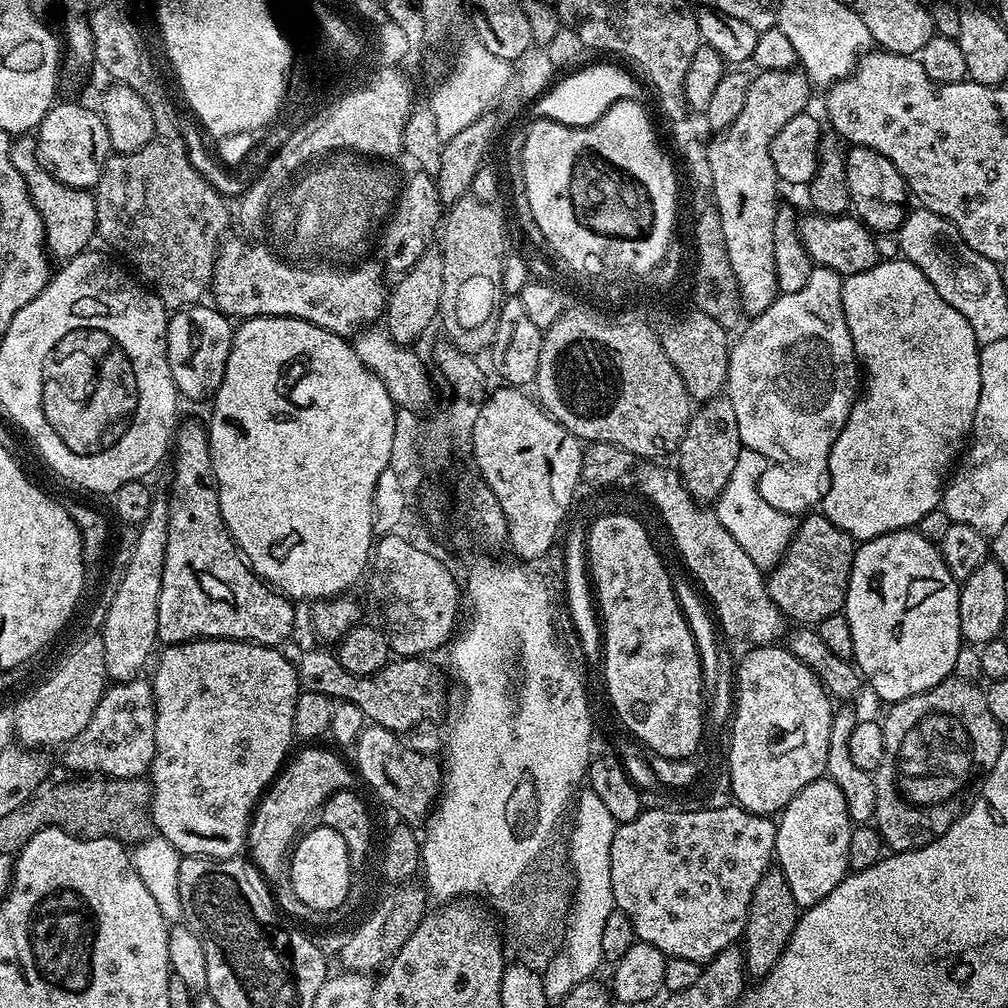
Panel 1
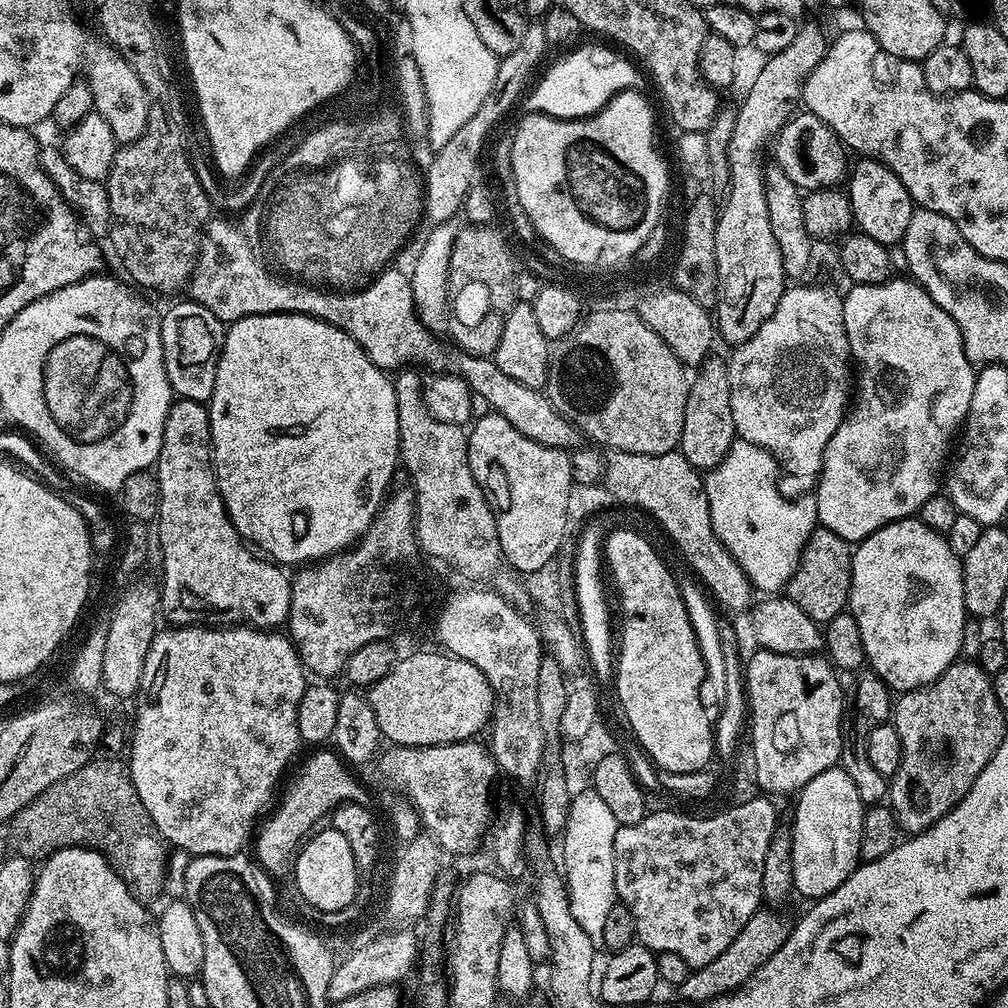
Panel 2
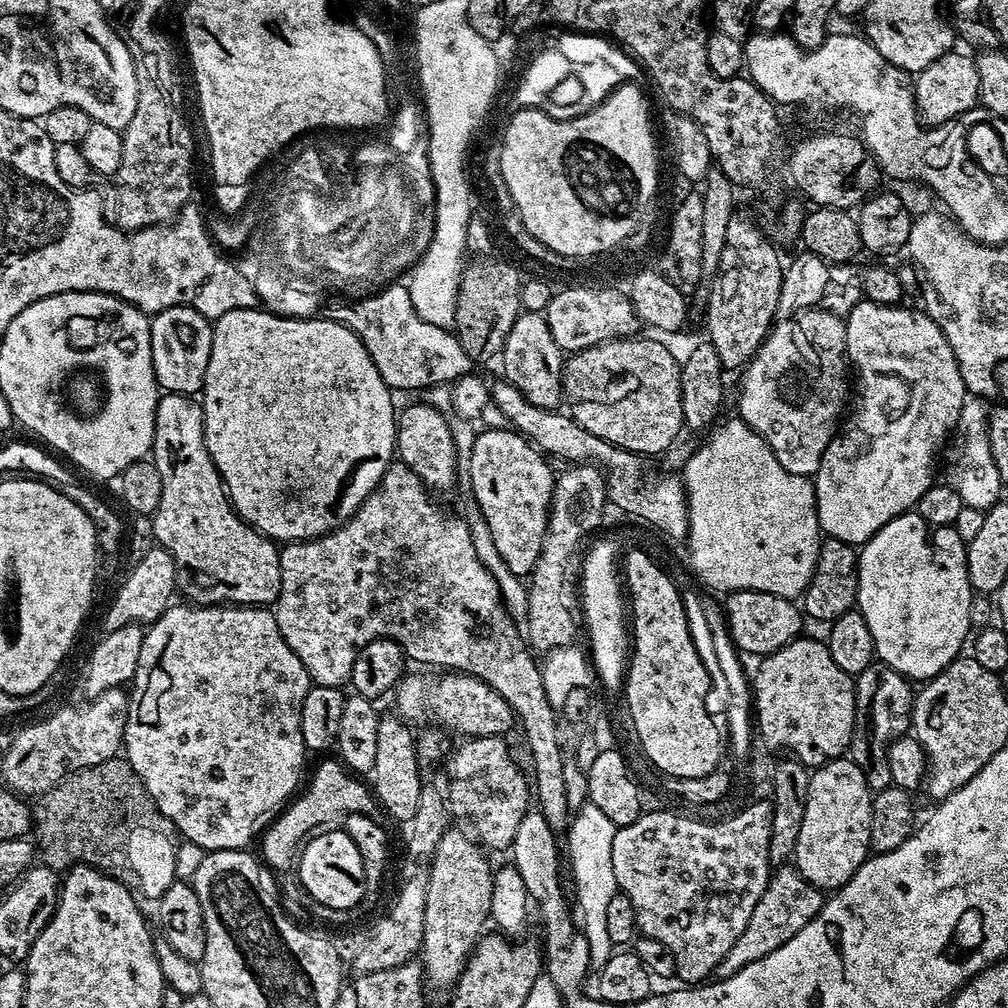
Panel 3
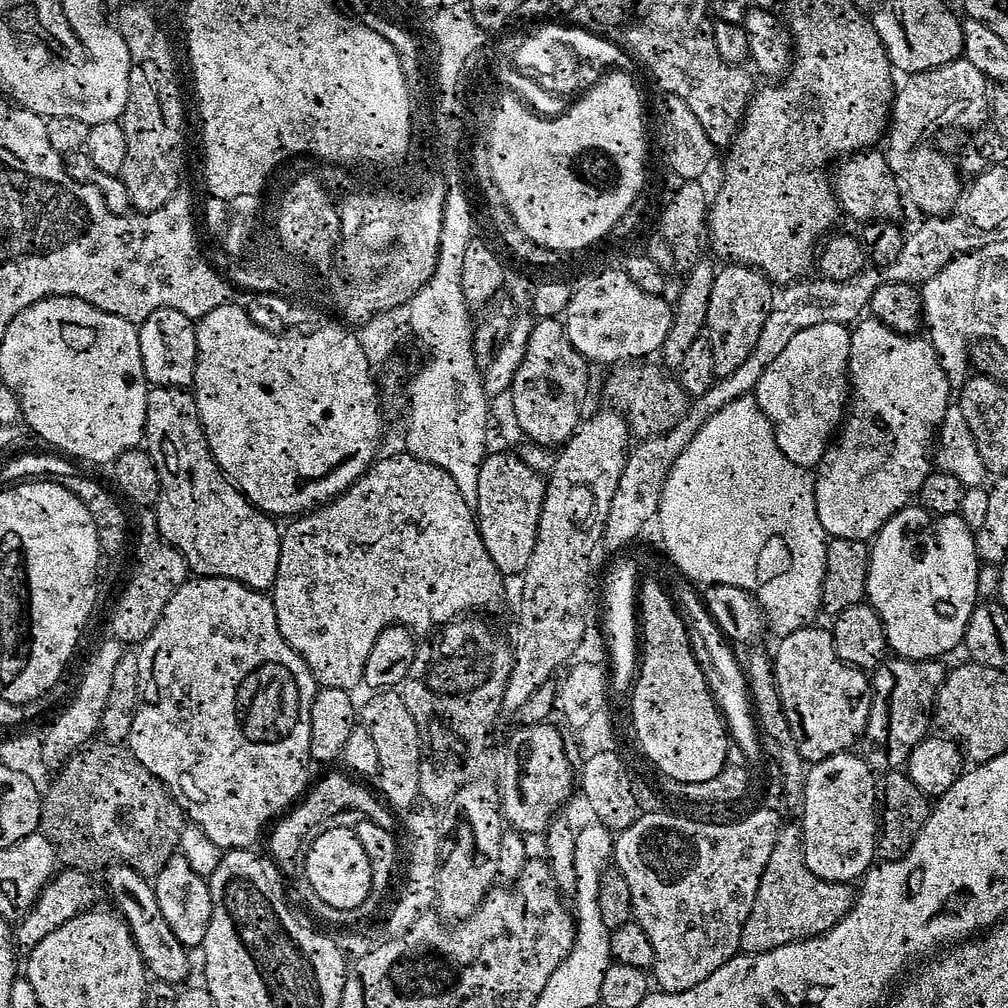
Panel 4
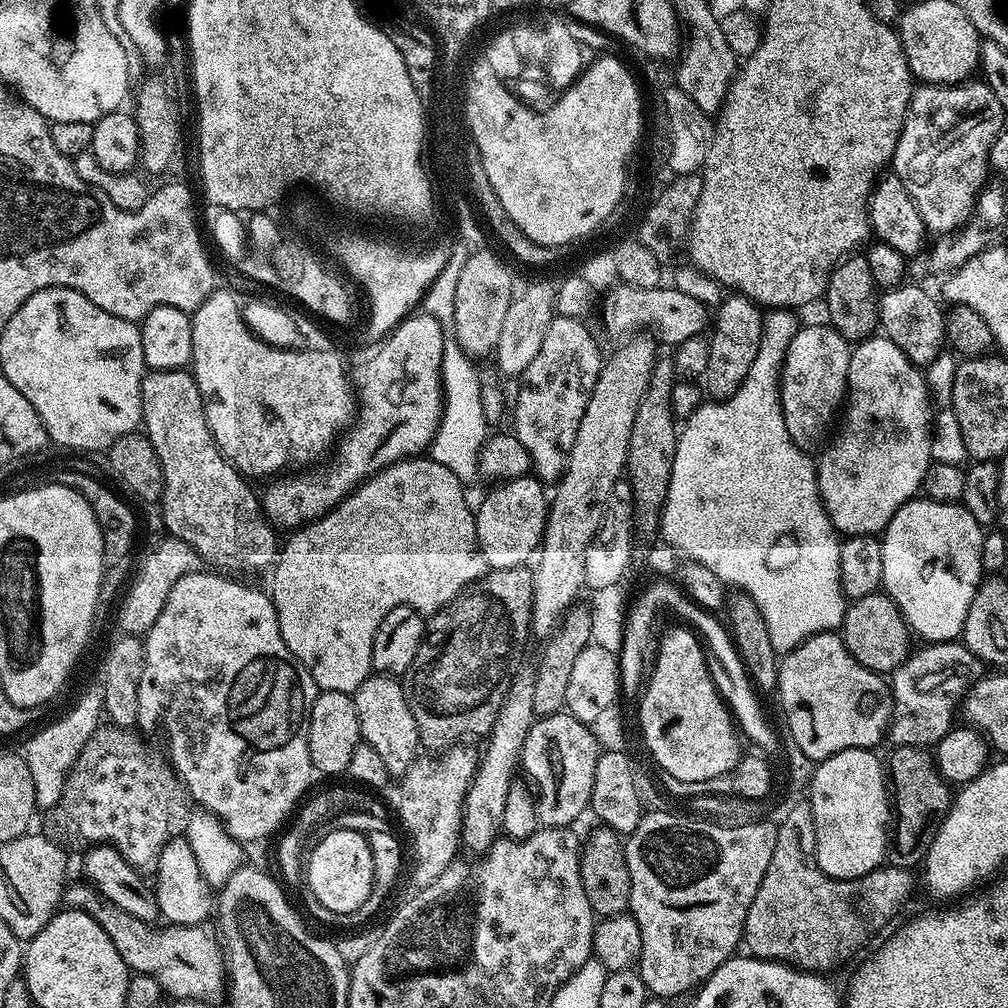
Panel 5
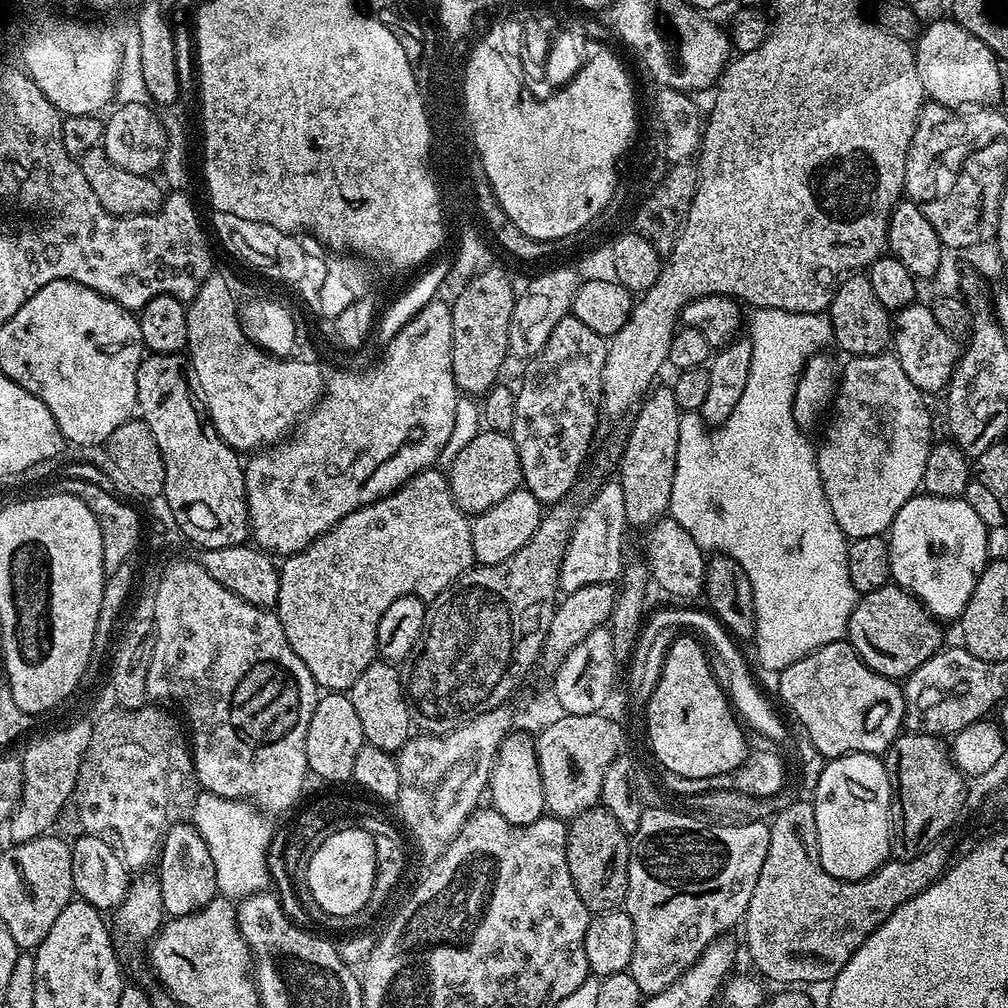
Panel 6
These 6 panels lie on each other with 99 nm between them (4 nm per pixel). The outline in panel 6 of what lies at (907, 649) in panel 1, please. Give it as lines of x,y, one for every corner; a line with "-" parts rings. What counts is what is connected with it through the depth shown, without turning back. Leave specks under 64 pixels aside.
927,494
912,496
892,519
891,529
886,536
890,550
892,580
899,587
911,592
937,620
959,621
960,615
964,613
966,602
970,602
970,594
974,594
974,586
978,586
978,578
985,564
989,563
986,550
988,530
982,518
974,512
973,506
964,498
955,496
942,498

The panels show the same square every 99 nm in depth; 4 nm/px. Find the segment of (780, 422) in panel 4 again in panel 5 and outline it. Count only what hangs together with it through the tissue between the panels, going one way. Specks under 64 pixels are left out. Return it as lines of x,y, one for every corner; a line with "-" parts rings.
825,326
825,328
801,327
792,339
780,369
778,391
780,394
780,409
784,412
784,421
790,430
792,441
798,447
812,450
811,448
819,442
820,435
827,430
832,415
836,411
836,415
841,411
848,391
848,367
851,357
852,348
849,340
842,338
842,334
838,334
835,328
831,326

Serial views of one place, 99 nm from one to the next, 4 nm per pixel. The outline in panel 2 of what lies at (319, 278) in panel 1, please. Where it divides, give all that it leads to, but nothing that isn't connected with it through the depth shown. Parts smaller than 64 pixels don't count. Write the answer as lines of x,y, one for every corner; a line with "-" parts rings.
209,219
206,231
200,238
200,252
196,256
196,265
186,285
187,295
196,304
206,306
210,314
225,322
240,320
244,316
265,316
275,312
294,312
298,316
313,316
316,320
325,320
335,328
341,328
347,336
354,338
358,346
366,353
376,354
381,348
388,355
387,367
392,370
407,369
418,364
444,364
448,360
446,353
440,349
440,344
431,336
433,334
416,312
415,299
412,296
411,282
407,271
399,272
395,266
389,267
386,272
388,280
380,284
369,283
359,290
327,292
326,287
317,286
312,282
301,282
299,279
285,278
283,275
273,274
265,267
258,255
253,241
248,241
248,236
236,224
231,224
231,219

